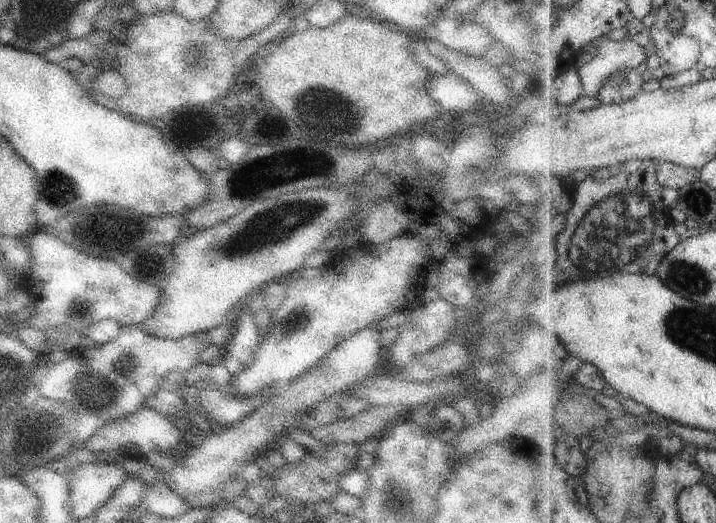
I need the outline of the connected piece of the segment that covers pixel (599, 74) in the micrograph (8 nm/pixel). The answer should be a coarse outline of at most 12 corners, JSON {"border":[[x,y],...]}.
{"border":[[603,37],[580,70],[586,96],[598,97],[612,76],[648,60],[634,39]]}

